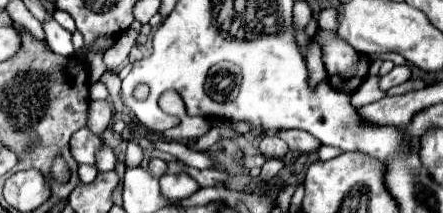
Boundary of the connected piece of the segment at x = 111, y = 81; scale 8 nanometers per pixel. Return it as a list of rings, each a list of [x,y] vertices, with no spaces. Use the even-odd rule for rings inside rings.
[[[106,71],[100,80],[109,91],[109,100],[114,104],[116,112],[123,110],[124,104],[121,98],[121,80],[112,71]]]

